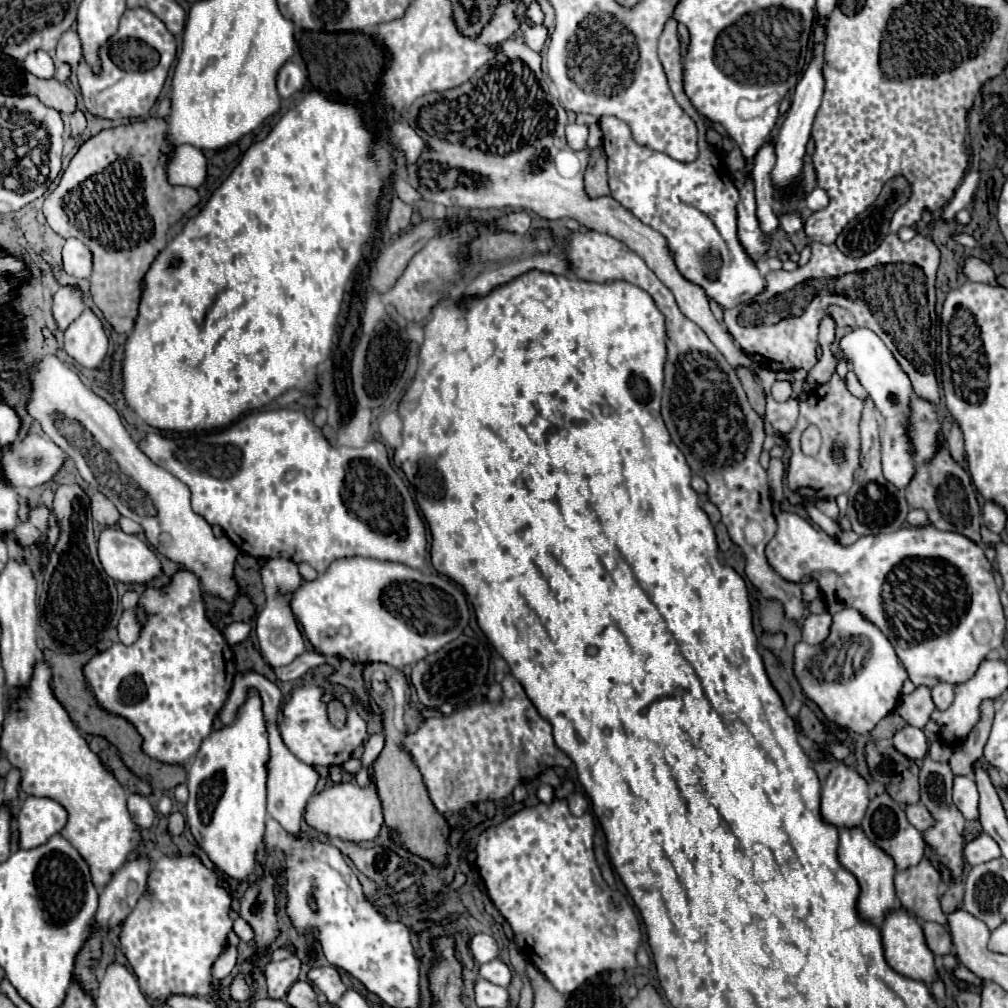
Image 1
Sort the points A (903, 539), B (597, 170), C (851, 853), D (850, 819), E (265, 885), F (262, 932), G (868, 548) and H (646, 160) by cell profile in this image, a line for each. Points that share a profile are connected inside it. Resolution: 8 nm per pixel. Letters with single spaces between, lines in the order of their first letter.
A G
B
C
D
E F
H

